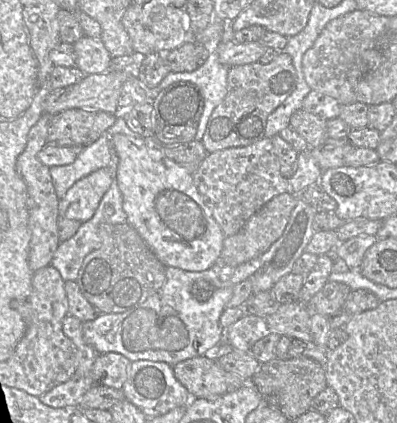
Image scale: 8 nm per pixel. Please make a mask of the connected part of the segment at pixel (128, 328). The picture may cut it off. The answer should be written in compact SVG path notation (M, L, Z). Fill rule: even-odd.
M218 260L212 267L202 271L166 267L164 285L144 302L123 313L103 313L91 321L83 322L85 343L99 354L119 353L131 362L147 360L171 366L212 352L224 342L225 329L220 324L220 317L233 295L231 279L220 277L223 265ZM199 279L208 281L216 288L205 302L197 301L191 293L192 284Z

